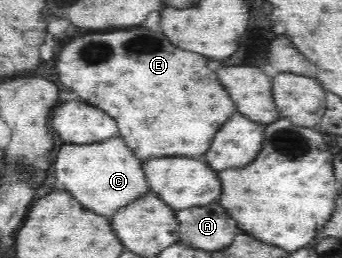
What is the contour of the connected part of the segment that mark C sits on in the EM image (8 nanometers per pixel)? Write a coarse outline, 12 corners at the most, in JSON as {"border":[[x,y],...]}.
{"border":[[121,138],[59,146],[53,178],[111,216],[147,192]]}

